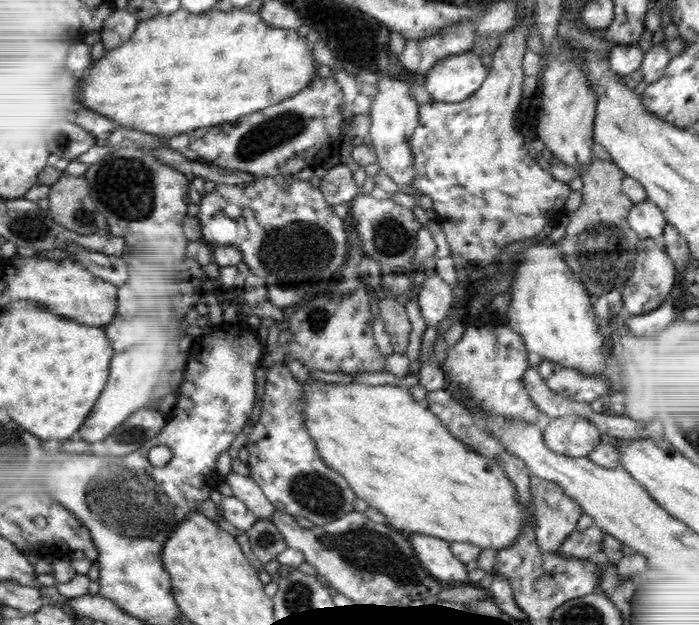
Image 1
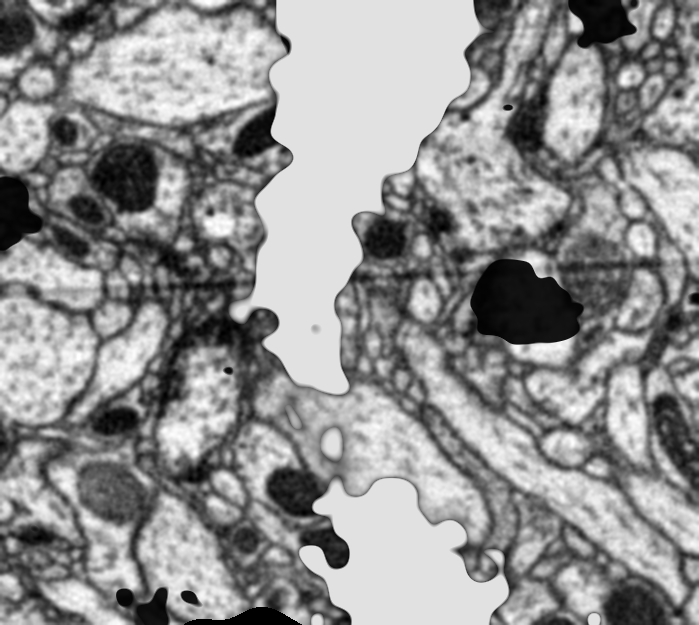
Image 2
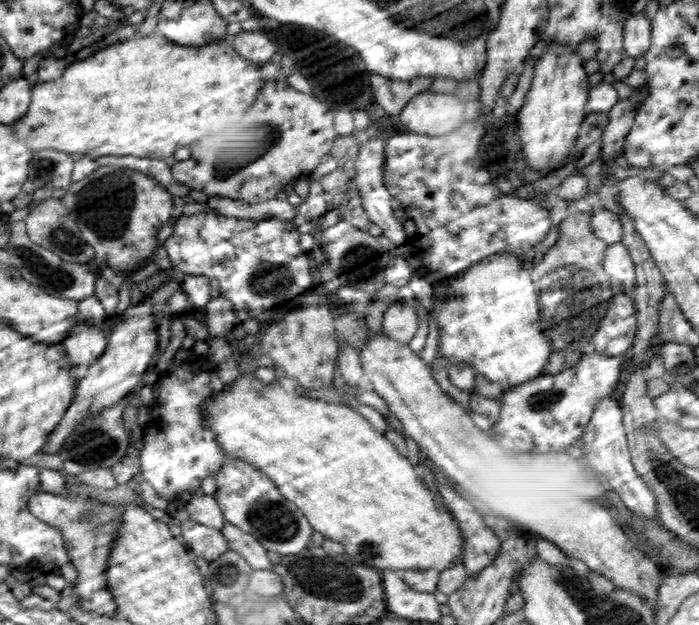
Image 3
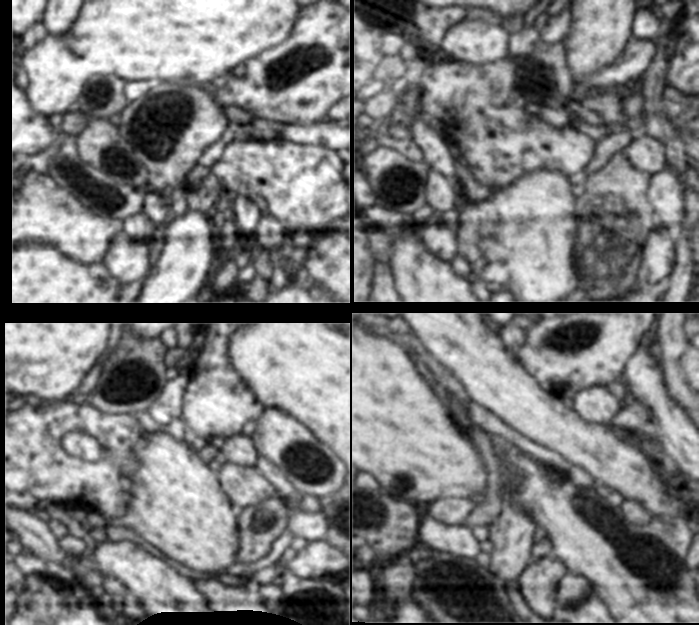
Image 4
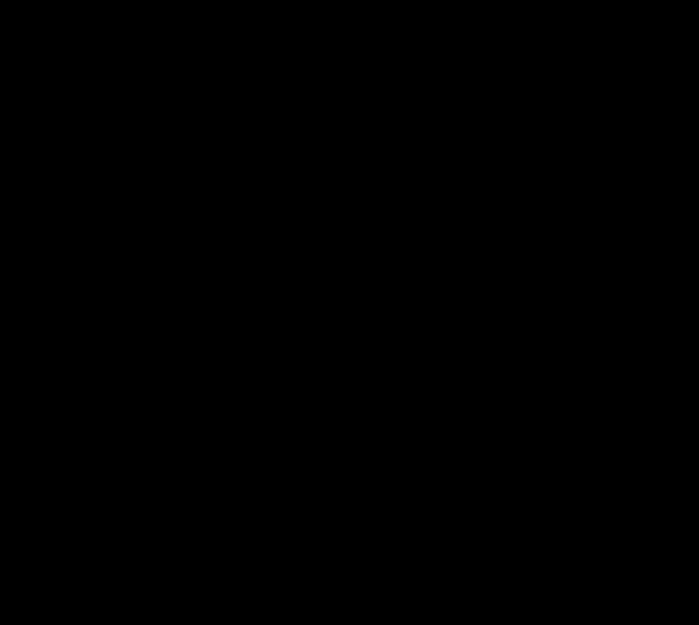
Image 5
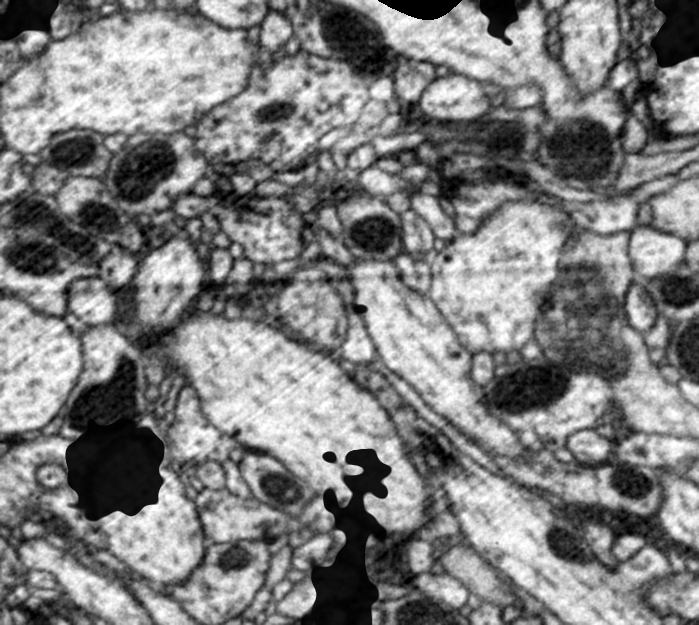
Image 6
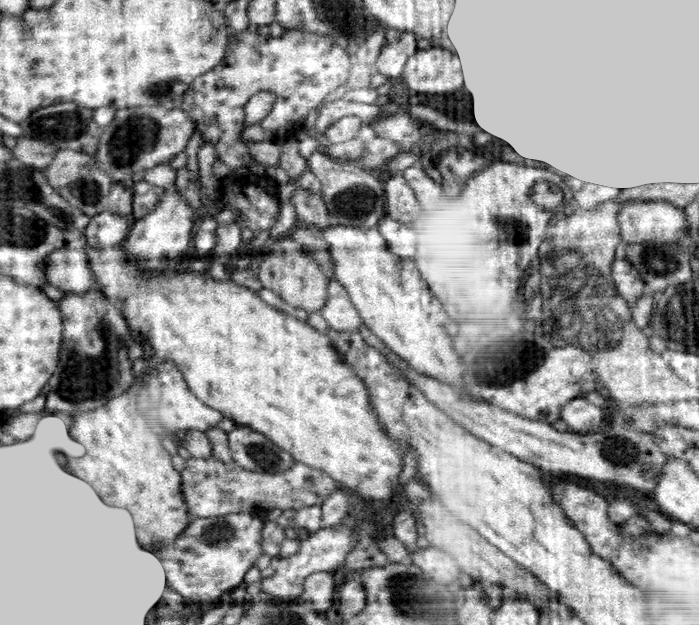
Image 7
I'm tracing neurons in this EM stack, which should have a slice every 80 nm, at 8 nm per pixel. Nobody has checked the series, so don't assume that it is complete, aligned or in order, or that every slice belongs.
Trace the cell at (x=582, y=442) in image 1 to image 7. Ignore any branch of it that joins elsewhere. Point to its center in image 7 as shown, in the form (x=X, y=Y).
(x=578, y=415)

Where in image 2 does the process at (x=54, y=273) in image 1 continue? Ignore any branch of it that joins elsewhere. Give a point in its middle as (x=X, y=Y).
(x=77, y=289)

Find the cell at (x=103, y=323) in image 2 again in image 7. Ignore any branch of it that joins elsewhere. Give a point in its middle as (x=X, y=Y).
(x=69, y=270)

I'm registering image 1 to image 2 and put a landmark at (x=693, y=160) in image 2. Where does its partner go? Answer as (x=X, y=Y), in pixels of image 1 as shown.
(x=693, y=142)

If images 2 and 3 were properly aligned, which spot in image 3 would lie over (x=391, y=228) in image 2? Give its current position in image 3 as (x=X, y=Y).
(x=367, y=254)

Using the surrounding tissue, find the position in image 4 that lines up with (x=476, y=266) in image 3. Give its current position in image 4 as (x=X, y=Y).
(x=517, y=191)

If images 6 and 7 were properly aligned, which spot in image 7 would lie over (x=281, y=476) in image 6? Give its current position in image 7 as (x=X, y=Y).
(x=269, y=447)

